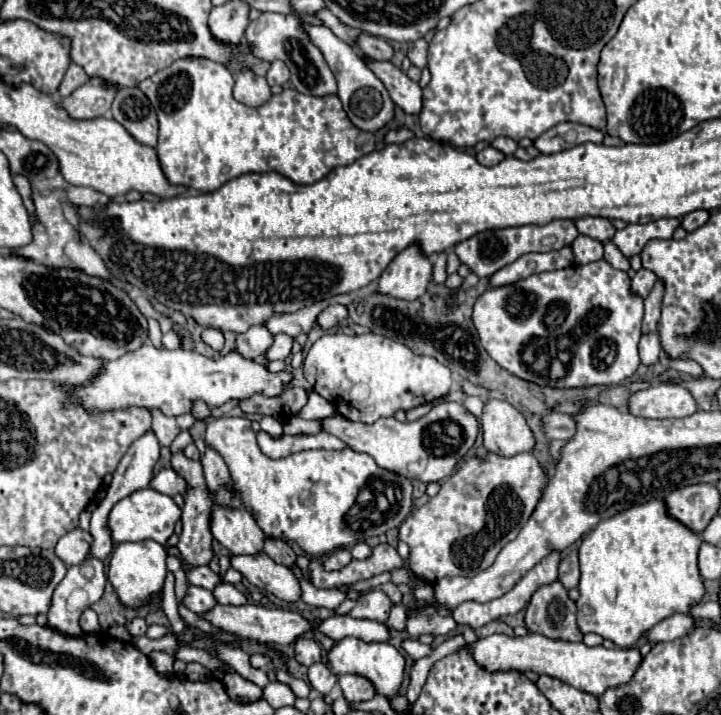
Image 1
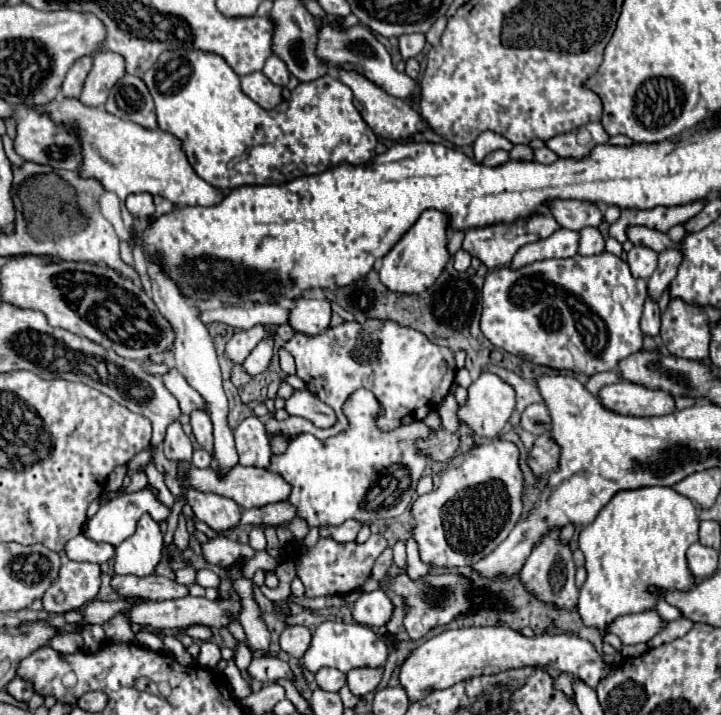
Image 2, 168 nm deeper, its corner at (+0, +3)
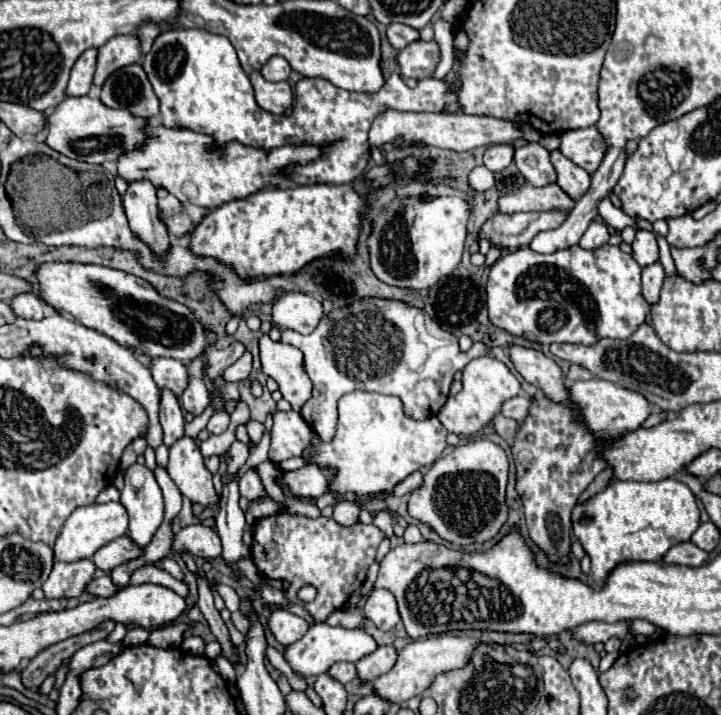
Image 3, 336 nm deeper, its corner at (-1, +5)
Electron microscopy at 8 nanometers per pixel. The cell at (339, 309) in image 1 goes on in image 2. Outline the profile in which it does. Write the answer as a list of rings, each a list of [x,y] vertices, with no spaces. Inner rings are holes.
[[[296,299],[294,307],[290,309],[288,325],[294,331],[306,333],[306,335],[318,335],[330,325],[330,303],[326,299],[312,301],[312,299]]]

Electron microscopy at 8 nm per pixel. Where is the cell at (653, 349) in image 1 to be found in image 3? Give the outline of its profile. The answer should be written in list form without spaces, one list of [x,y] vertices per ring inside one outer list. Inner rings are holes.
[[[661,263],[643,267],[643,277],[641,279],[643,279],[643,297],[647,299],[649,305],[655,305],[657,297],[659,297],[659,291],[661,291],[661,285],[665,281],[665,273],[663,273]]]

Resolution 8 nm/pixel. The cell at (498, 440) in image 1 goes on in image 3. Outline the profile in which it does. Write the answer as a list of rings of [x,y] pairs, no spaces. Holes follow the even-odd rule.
[[[477,357],[463,369],[463,391],[447,399],[447,403],[437,413],[437,419],[449,433],[469,435],[469,437],[477,435],[483,431],[483,427],[491,425],[495,415],[501,413],[501,405],[507,399],[517,397],[519,391],[521,383],[515,379],[515,375],[507,369],[505,363],[493,357]]]

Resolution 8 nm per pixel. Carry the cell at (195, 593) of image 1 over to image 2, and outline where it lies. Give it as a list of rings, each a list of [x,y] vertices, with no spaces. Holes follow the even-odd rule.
[[[114,575],[110,581],[110,587],[124,595],[124,597],[142,597],[142,599],[154,599],[154,601],[166,601],[166,599],[180,599],[188,595],[188,587],[180,585],[168,577],[162,575]]]

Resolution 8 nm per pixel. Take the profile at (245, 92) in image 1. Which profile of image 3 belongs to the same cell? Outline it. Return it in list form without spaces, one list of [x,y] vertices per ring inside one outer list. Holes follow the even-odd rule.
[[[253,71],[249,75],[253,89],[255,89],[255,101],[261,109],[269,111],[269,113],[283,113],[291,103],[293,103],[293,93],[287,81],[279,81],[279,83],[271,83],[267,79],[263,79],[263,75],[259,71]]]

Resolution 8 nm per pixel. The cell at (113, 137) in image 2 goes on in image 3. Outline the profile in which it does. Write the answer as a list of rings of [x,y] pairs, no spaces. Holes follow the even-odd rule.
[[[149,123],[143,131],[147,139],[137,149],[121,153],[121,157],[117,159],[117,177],[125,179],[127,183],[147,179],[157,189],[163,187],[177,199],[191,201],[199,207],[217,207],[221,203],[247,197],[267,183],[279,183],[281,179],[285,179],[285,165],[305,165],[321,155],[321,151],[313,145],[285,145],[271,153],[265,153],[261,149],[253,149],[237,141],[227,143],[225,151],[221,151],[207,135],[189,129],[167,129],[161,123]]]

